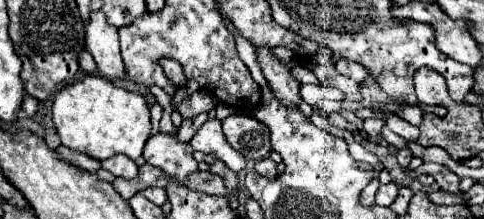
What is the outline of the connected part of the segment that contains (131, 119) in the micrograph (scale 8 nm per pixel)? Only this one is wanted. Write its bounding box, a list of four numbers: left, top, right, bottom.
[53,75,151,161]

